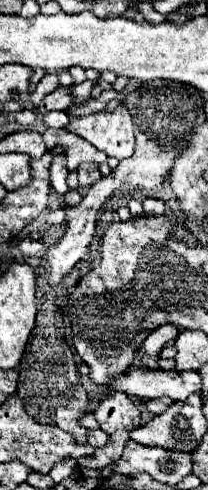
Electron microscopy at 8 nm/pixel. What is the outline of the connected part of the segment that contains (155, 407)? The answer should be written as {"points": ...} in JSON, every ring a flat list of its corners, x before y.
{"points":[[161,397,161,399,151,399,151,401,147,401,145,403,145,407,153,413,153,415,159,415,159,413,163,413,167,407,171,407,175,401,171,401,171,399,167,399,167,397]]}

